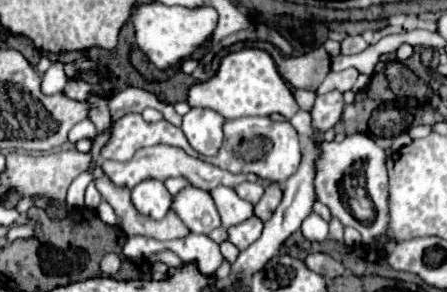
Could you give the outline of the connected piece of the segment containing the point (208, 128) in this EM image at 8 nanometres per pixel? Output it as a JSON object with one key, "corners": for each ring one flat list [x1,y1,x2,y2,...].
{"corners":[[190,108,182,118,182,132,190,146,202,156,214,156,222,146,222,124,226,120,208,108]]}

